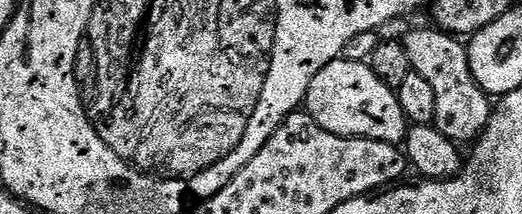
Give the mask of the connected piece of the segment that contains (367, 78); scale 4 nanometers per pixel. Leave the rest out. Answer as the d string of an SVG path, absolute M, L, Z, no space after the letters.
M337 59L322 67L308 88L306 112L334 135L365 137L387 145L399 146L410 128L395 89L386 87L386 83L374 75L371 64L362 61Z

